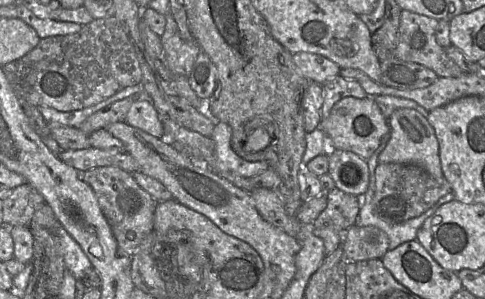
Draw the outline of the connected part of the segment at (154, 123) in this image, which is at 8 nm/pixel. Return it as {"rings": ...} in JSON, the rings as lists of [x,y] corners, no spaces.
{"rings":[[[137,97],[134,100],[125,121],[157,138],[166,138],[162,119],[147,97]]]}

